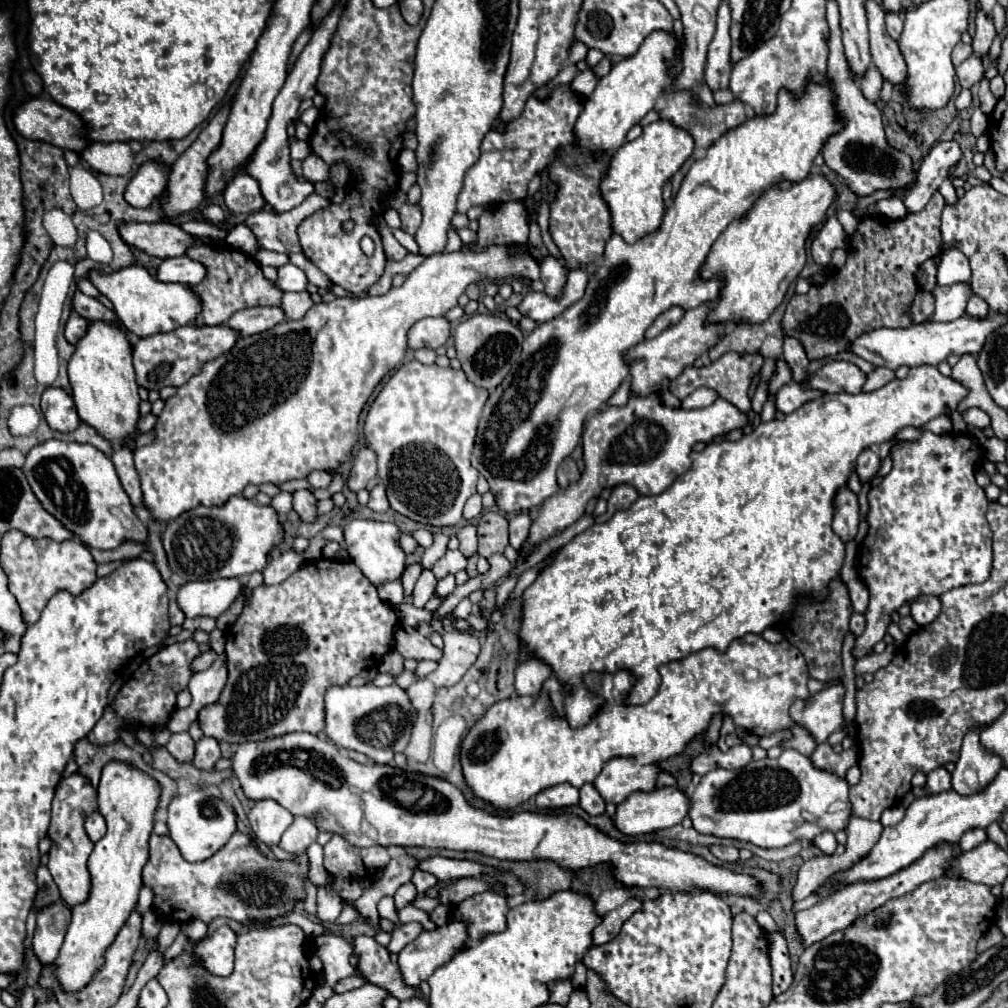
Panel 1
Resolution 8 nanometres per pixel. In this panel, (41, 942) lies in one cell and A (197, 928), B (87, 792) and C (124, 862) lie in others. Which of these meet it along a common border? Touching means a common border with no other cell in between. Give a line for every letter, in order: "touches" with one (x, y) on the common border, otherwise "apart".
A: apart
B: touches (65, 903)
C: touches (64, 935)

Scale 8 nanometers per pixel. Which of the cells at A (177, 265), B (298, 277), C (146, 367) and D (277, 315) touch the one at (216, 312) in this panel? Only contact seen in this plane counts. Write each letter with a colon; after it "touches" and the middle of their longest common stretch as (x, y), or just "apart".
A: touches (200, 263)
B: touches (279, 287)
C: touches (210, 325)
D: touches (251, 307)

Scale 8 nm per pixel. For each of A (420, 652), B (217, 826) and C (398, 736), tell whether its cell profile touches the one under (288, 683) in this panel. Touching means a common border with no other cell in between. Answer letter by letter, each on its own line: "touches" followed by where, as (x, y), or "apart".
A: touches (394, 635)
B: apart
C: touches (324, 704)

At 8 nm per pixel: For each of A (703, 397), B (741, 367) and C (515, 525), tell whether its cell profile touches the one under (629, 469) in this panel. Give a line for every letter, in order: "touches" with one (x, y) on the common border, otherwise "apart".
A: touches (699, 407)
B: touches (733, 405)
C: touches (528, 534)

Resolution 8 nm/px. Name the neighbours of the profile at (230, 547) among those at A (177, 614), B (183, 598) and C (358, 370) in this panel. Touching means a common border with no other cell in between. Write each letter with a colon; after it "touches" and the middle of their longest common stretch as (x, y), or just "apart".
A: apart
B: touches (213, 579)
C: touches (203, 505)

